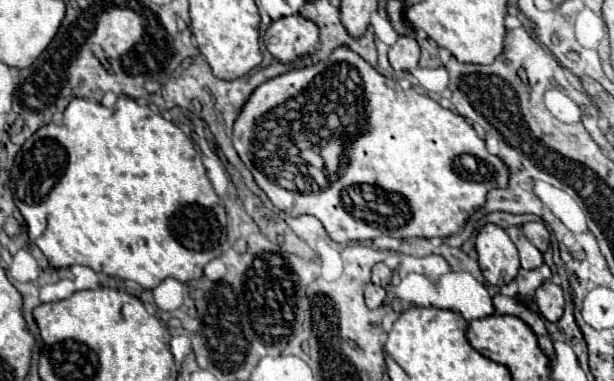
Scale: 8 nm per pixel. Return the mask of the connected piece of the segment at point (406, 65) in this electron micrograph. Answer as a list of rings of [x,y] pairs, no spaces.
[[[401,35],[389,47],[389,61],[395,71],[411,71],[419,63],[419,45],[413,37]]]

